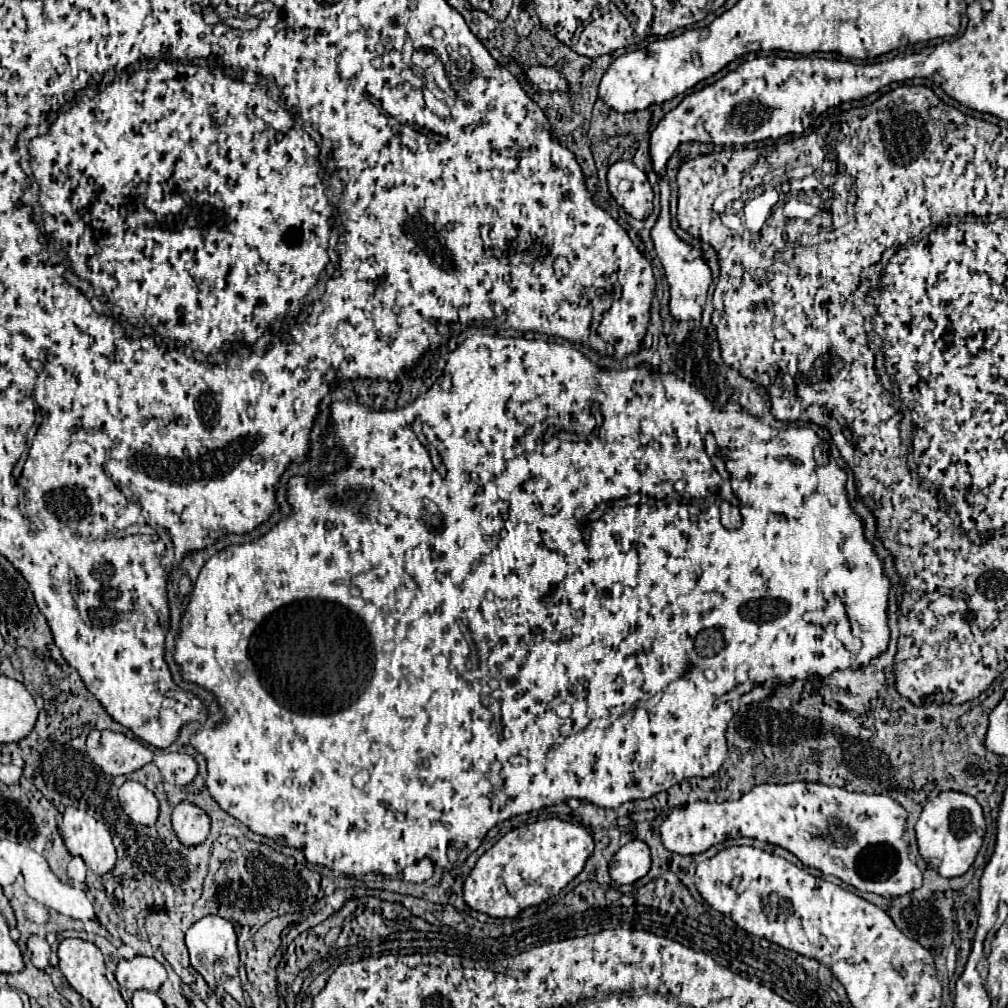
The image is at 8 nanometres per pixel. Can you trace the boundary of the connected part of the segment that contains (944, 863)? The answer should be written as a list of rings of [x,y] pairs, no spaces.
[[[947,790],[923,806],[915,830],[917,830],[919,852],[927,862],[927,866],[945,878],[955,878],[963,876],[971,868],[983,842],[985,818],[979,802],[973,796]]]

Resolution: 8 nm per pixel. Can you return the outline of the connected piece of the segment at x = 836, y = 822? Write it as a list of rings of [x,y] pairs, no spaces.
[[[791,782],[791,784],[757,784],[739,800],[731,802],[691,802],[685,806],[675,806],[671,814],[661,824],[661,842],[669,852],[675,854],[699,854],[713,844],[725,842],[729,838],[757,838],[781,846],[795,854],[805,866],[817,868],[827,876],[835,876],[857,890],[873,892],[885,898],[903,896],[921,888],[923,874],[909,860],[909,846],[903,840],[907,812],[889,796],[847,792],[845,788],[831,788],[825,784],[811,782]]]

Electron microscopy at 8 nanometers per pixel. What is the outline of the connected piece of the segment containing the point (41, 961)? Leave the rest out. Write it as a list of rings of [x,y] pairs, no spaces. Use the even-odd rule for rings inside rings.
[[[33,934],[29,936],[27,940],[27,952],[31,954],[31,962],[41,968],[41,970],[47,970],[49,968],[49,944],[45,938]]]

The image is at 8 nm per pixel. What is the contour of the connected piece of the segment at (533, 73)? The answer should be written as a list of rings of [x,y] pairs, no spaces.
[[[533,66],[527,70],[527,76],[531,84],[539,90],[567,90],[567,80],[563,78],[561,72],[555,68],[545,68],[545,66]]]

